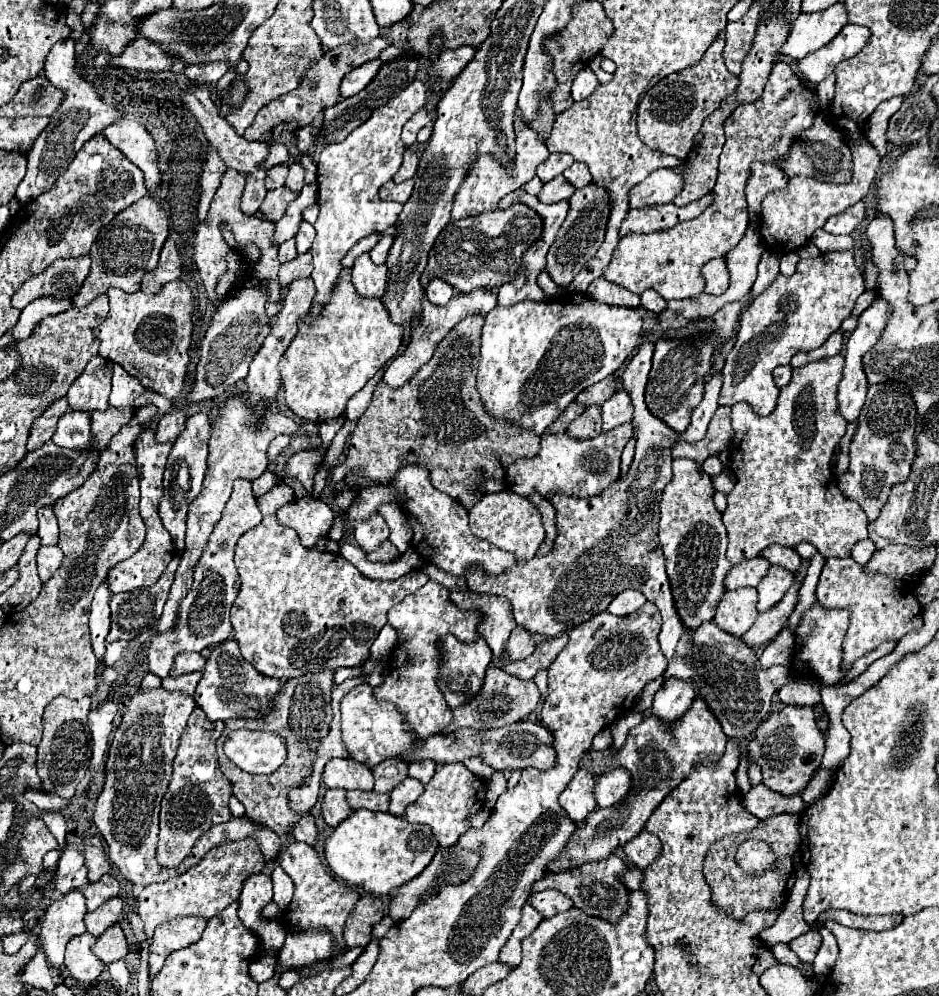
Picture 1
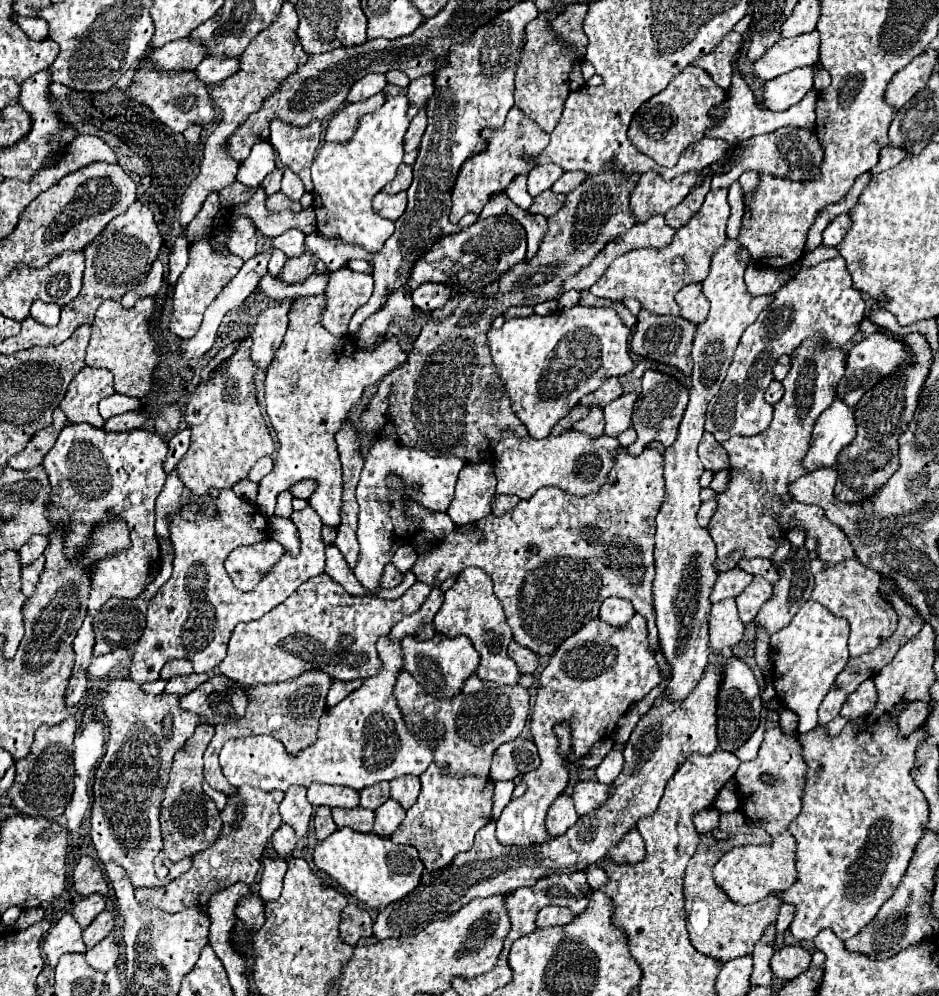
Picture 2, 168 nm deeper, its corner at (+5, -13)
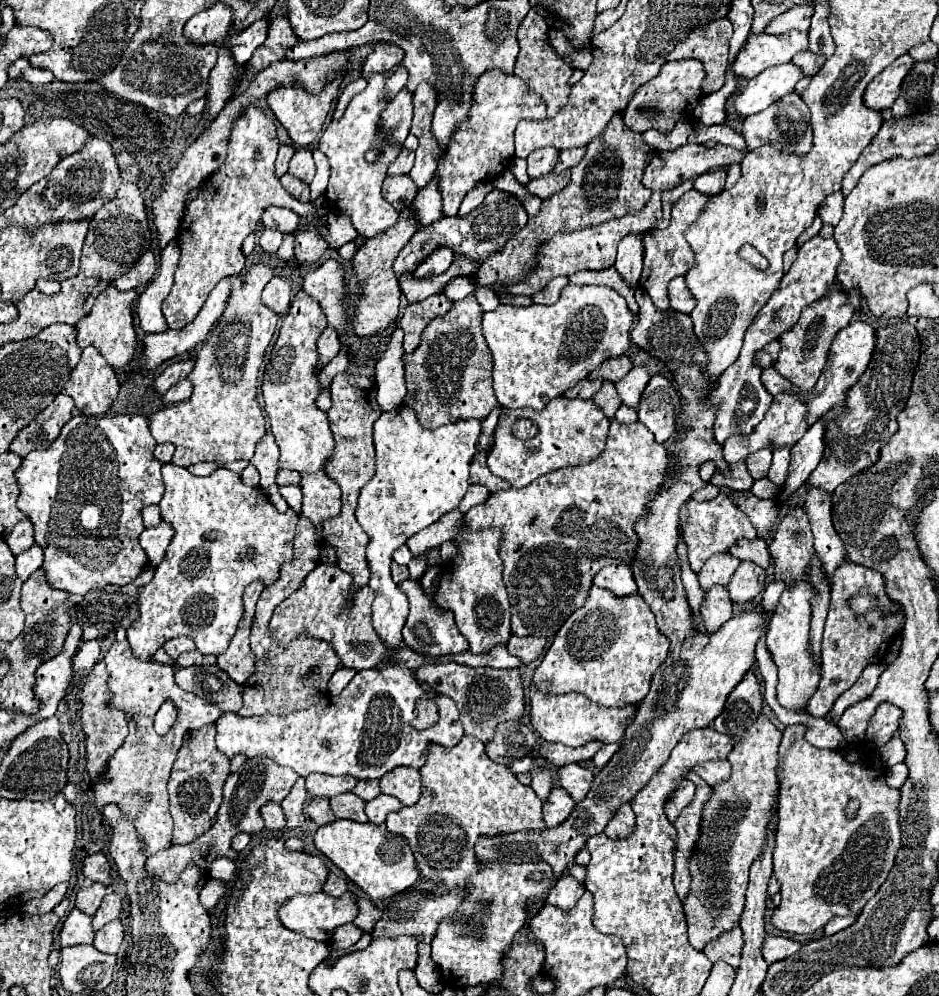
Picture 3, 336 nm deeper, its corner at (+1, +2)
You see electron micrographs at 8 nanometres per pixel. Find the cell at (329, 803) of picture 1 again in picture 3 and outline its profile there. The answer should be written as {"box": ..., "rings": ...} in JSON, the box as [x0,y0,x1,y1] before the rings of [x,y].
{"box":[306,797,336,827],"rings":[[[314,797],[314,799],[308,803],[306,813],[310,815],[310,819],[312,819],[318,827],[322,827],[322,825],[326,825],[326,823],[332,823],[332,821],[336,819],[334,813],[332,813],[332,809],[330,809],[330,801],[324,799],[324,797]]]}

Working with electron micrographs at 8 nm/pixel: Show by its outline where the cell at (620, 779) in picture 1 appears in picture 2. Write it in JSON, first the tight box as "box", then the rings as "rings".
{"box":[572,780,608,816],"rings":[[[592,780],[576,782],[574,790],[572,790],[572,800],[574,800],[576,812],[582,816],[582,814],[592,812],[594,808],[602,806],[604,800],[608,800],[608,786],[600,784],[600,782],[592,782]]]}

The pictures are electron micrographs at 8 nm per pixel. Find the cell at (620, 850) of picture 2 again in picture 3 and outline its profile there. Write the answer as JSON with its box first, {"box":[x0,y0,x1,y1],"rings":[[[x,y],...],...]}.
{"box":[604,803,636,839],"rings":[[[626,803],[626,805],[622,805],[622,807],[616,811],[616,815],[612,817],[612,821],[606,825],[604,833],[606,833],[610,839],[626,839],[626,837],[632,835],[634,827],[636,827],[636,817],[634,817],[632,807]]]}

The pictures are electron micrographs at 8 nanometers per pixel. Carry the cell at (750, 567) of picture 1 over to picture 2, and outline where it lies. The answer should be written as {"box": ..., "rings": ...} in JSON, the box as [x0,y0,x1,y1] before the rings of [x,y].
{"box":[710,568,754,602],"rings":[[[732,568],[728,572],[722,572],[716,578],[716,584],[714,584],[712,592],[710,592],[710,602],[720,602],[720,600],[724,600],[728,596],[732,596],[732,598],[738,596],[750,584],[752,578],[754,578],[752,574],[748,574],[748,572],[740,570],[740,568]]]}

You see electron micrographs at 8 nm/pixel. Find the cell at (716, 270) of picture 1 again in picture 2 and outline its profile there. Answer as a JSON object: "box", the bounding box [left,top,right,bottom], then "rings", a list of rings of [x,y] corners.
{"box":[676,284,708,324],"rings":[[[700,284],[684,286],[676,294],[676,304],[680,304],[680,316],[692,324],[700,324],[708,316],[708,300],[704,298]]]}

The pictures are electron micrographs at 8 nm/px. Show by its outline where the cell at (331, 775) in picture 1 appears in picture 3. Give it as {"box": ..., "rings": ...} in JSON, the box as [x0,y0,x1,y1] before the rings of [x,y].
{"box":[306,773,358,797],"rings":[[[312,773],[306,777],[306,789],[314,797],[336,797],[340,793],[348,793],[356,787],[358,779],[350,775],[324,775],[324,773]]]}

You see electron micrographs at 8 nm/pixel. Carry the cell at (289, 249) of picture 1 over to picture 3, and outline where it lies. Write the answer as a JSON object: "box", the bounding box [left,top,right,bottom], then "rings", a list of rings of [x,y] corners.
{"box":[258,229,284,253],"rings":[[[264,229],[258,237],[258,243],[260,247],[266,251],[266,253],[276,253],[278,247],[282,245],[282,239],[284,235],[280,231],[272,231],[272,229]]]}

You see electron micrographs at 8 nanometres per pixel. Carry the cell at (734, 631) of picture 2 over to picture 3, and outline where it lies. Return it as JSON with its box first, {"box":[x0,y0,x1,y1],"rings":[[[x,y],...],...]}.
{"box":[700,585,734,633],"rings":[[[716,585],[712,591],[706,593],[706,601],[704,601],[704,609],[700,613],[702,617],[702,625],[706,633],[716,633],[722,623],[726,623],[732,617],[732,609],[734,603],[728,595],[728,589],[722,585]]]}

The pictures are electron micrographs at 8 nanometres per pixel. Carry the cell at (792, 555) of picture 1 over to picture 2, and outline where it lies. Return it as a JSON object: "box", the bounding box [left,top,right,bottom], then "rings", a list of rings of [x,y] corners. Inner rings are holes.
{"box":[738,558,778,584],"rings":[[[752,558],[752,560],[740,560],[738,562],[738,568],[742,568],[744,572],[750,572],[750,574],[760,574],[760,576],[764,576],[768,582],[772,580],[772,584],[774,582],[778,582],[778,572],[776,572],[776,568],[774,568],[774,564],[768,560],[768,558]],[[770,572],[772,572],[772,578],[770,578]]]}

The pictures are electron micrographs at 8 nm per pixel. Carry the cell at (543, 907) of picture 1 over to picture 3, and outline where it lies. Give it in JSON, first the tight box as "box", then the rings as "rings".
{"box":[546,875,584,911],"rings":[[[566,875],[548,893],[546,903],[556,905],[556,907],[560,907],[564,911],[570,911],[578,903],[578,899],[582,897],[582,893],[584,893],[584,887],[572,875]]]}

